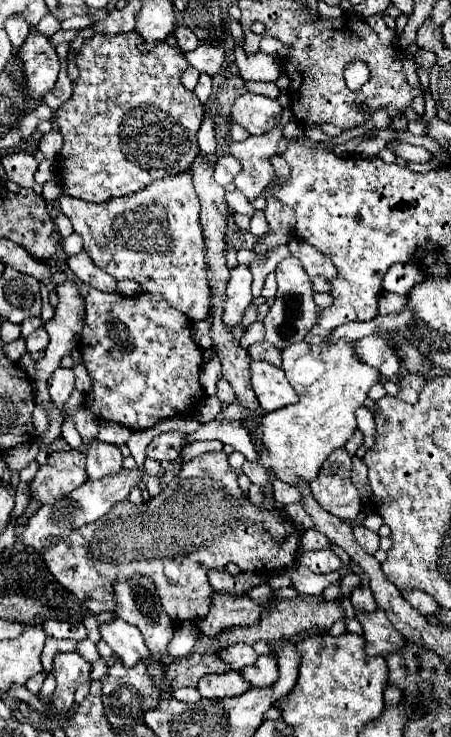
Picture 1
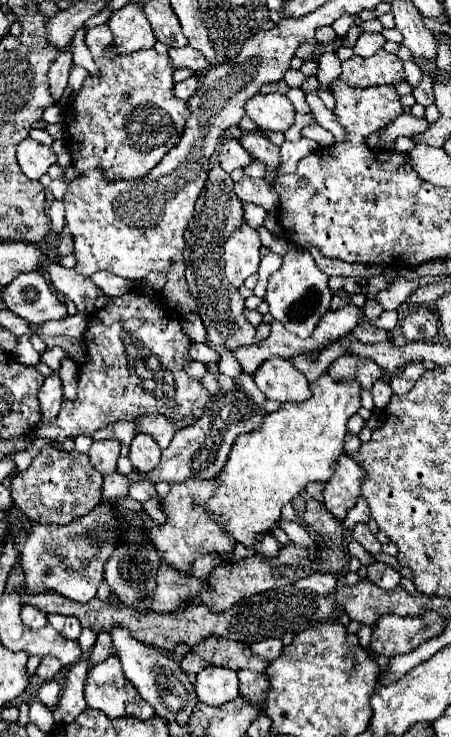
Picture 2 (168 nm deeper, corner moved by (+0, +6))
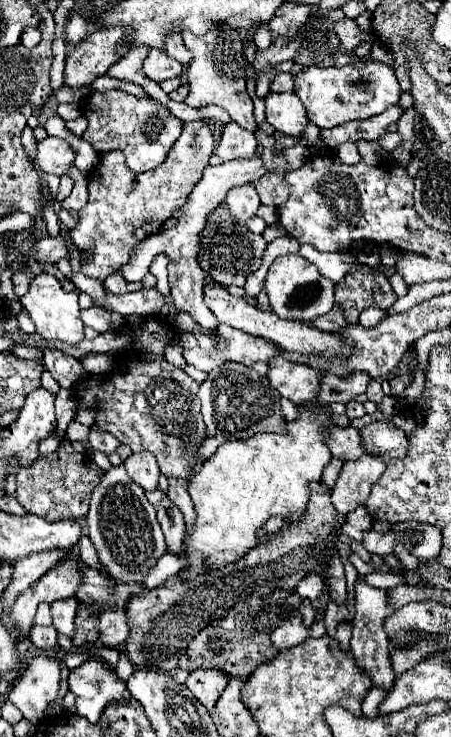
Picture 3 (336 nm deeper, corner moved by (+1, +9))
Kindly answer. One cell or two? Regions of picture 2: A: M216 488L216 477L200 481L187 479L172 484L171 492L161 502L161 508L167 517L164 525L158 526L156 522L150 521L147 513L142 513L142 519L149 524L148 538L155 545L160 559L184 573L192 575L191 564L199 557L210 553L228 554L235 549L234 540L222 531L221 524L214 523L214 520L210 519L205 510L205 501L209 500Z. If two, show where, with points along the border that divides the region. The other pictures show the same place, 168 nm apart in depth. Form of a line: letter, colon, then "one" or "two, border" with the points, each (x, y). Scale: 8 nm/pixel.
A: one

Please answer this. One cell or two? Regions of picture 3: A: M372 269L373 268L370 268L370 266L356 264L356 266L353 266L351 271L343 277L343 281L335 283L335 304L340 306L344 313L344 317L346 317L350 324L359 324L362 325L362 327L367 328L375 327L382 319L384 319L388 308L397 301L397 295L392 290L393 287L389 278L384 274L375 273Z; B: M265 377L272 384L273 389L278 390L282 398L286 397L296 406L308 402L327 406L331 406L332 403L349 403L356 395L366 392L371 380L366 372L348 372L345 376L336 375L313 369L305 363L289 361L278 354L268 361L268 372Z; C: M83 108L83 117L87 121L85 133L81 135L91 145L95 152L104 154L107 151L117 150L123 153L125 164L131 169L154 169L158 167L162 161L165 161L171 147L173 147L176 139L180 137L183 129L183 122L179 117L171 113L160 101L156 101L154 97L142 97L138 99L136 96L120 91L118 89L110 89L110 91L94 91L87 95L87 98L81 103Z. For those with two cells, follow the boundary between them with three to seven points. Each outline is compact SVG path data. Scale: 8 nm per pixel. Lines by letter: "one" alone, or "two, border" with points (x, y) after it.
A: two, border (385, 311), (382, 308), (368, 306), (359, 313), (358, 323)
B: two, border (321, 371), (318, 378), (319, 391), (315, 402)
C: one

